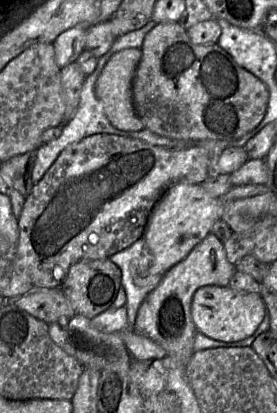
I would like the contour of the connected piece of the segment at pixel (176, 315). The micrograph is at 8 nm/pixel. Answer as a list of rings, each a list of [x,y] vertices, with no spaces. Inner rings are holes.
[[[212,232],[209,233],[179,263],[174,265],[161,279],[158,286],[142,302],[132,330],[160,345],[167,354],[179,360],[186,367],[193,354],[193,342],[197,329],[191,316],[193,295],[207,285],[229,286],[230,279],[237,271],[228,261],[223,242]]]

